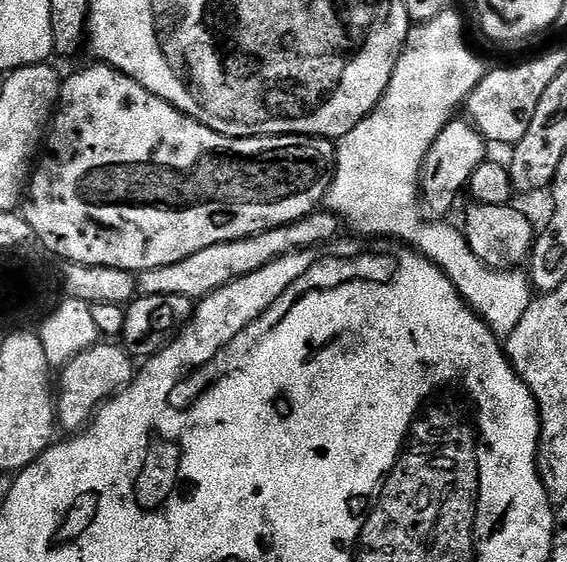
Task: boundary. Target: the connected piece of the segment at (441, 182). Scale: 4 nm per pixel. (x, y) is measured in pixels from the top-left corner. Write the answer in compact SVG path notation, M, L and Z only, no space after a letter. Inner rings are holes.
M464 118L449 120L442 134L434 138L420 171L422 204L433 217L447 217L444 215L455 206L460 191L463 193L467 189L468 179L474 174L474 170L478 170L478 166L485 163L484 148L486 149L484 137L471 122Z

